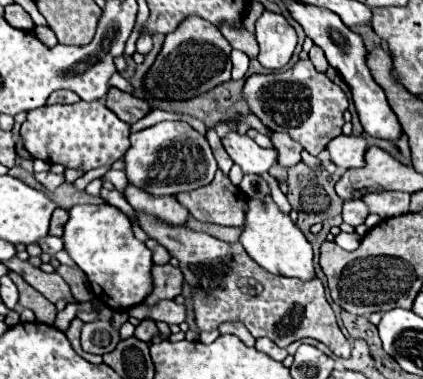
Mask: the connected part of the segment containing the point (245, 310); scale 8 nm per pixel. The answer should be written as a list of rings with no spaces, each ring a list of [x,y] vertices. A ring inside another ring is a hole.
[[[138,214],[138,220],[146,234],[156,238],[170,256],[180,262],[184,280],[192,290],[194,318],[200,332],[212,332],[224,322],[242,322],[254,338],[266,336],[282,348],[302,338],[316,338],[322,340],[336,356],[350,358],[352,346],[338,328],[336,316],[318,278],[302,282],[298,278],[276,276],[260,268],[240,242],[228,244],[214,236],[194,232],[188,226],[172,228],[146,214]]]

